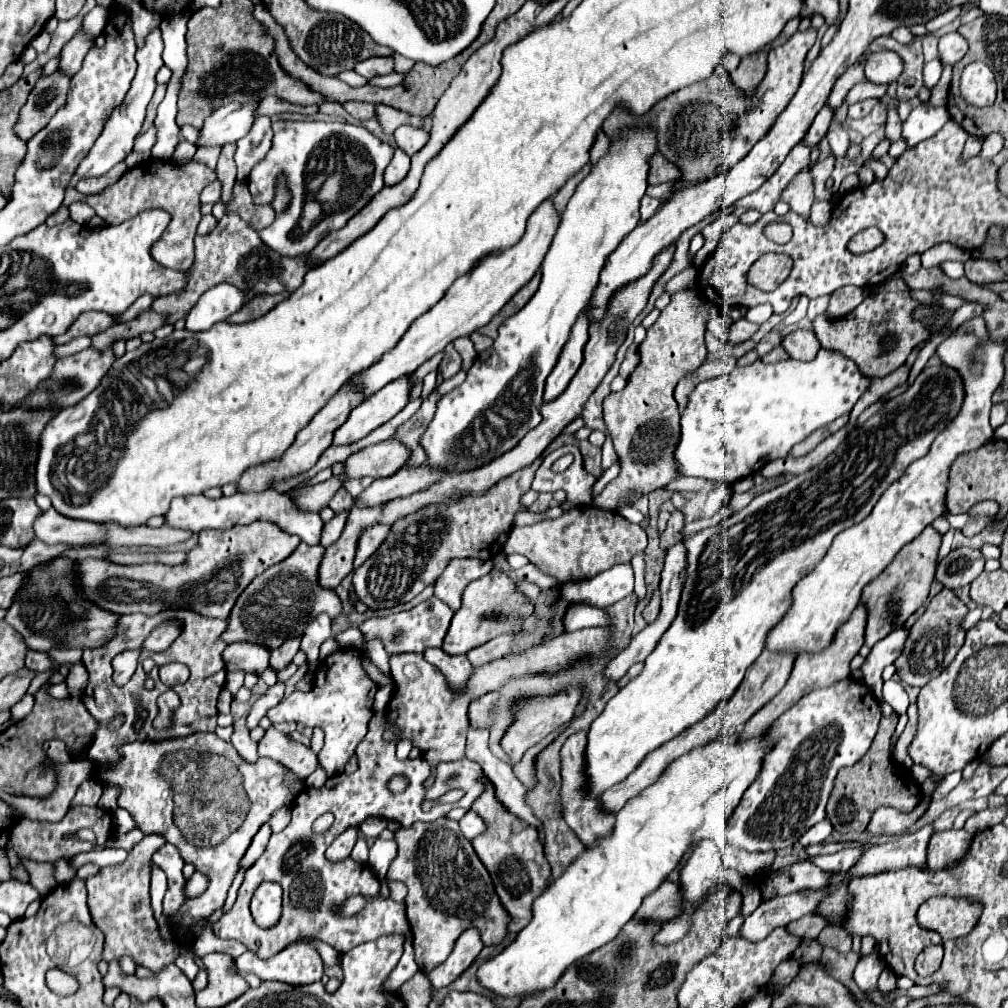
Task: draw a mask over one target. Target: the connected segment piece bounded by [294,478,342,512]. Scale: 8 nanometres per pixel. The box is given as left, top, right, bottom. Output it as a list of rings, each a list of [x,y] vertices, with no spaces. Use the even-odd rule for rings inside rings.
[[[330,478],[322,484],[316,484],[316,486],[308,486],[308,488],[302,488],[294,500],[298,506],[302,506],[302,510],[310,510],[310,512],[318,512],[320,508],[328,506],[330,498],[334,496],[334,492],[340,488],[340,480],[338,478]]]

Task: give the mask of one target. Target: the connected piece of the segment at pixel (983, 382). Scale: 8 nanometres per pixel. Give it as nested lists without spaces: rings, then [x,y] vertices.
[[[972,332],[956,334],[948,336],[936,348],[936,356],[944,366],[950,366],[958,370],[958,374],[962,374],[962,384],[966,386],[966,400],[962,404],[962,410],[956,414],[954,422],[950,422],[950,426],[946,426],[946,430],[936,436],[930,452],[924,458],[912,462],[900,476],[900,480],[894,482],[886,490],[886,494],[882,494],[870,516],[848,528],[846,532],[838,534],[824,560],[798,582],[798,586],[794,588],[794,604],[786,612],[782,622],[770,632],[766,650],[788,650],[794,654],[798,654],[800,650],[822,650],[830,644],[838,626],[848,620],[848,616],[860,602],[862,588],[894,560],[904,544],[914,540],[928,524],[932,524],[940,516],[946,516],[950,526],[956,530],[964,526],[962,518],[948,514],[944,508],[948,472],[958,456],[978,450],[994,436],[988,418],[992,408],[992,394],[996,392],[1004,376],[1004,342],[992,340],[990,336],[982,338],[980,342],[980,338]]]

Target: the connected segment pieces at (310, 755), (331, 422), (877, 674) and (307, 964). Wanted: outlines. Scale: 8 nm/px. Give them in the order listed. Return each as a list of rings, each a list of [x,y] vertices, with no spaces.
[[[268,728],[264,738],[258,742],[258,756],[266,756],[288,766],[298,778],[308,778],[318,766],[316,754],[310,748],[276,728]]]
[[[348,380],[328,402],[322,410],[318,410],[318,414],[310,420],[310,424],[306,428],[302,428],[298,434],[296,434],[296,440],[294,444],[286,450],[286,454],[282,456],[282,460],[274,460],[274,462],[266,462],[262,466],[256,466],[256,468],[250,468],[246,470],[246,474],[242,476],[242,480],[238,482],[238,490],[240,492],[264,492],[268,488],[268,484],[272,480],[284,480],[284,478],[292,478],[296,474],[302,474],[306,472],[308,468],[312,468],[316,464],[316,460],[320,458],[320,454],[332,444],[332,438],[334,438],[334,432],[336,428],[340,428],[350,412],[364,400],[366,396],[352,384],[352,380]]]
[[[900,626],[898,630],[892,630],[884,640],[880,640],[872,652],[868,654],[862,672],[864,672],[864,682],[866,686],[870,686],[874,692],[875,698],[878,703],[882,703],[882,670],[892,664],[900,654],[902,654],[902,646],[908,638],[908,628]]]
[[[294,942],[274,958],[262,960],[256,954],[244,952],[236,958],[240,972],[256,974],[260,980],[278,980],[292,986],[318,982],[324,974],[320,954],[306,942]]]

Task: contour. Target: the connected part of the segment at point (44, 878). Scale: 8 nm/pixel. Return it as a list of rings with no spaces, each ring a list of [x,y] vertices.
[[[22,860],[26,870],[30,872],[30,884],[42,894],[46,896],[48,892],[52,892],[58,882],[54,880],[54,866],[52,864],[40,864],[40,862],[32,862],[32,860]]]

